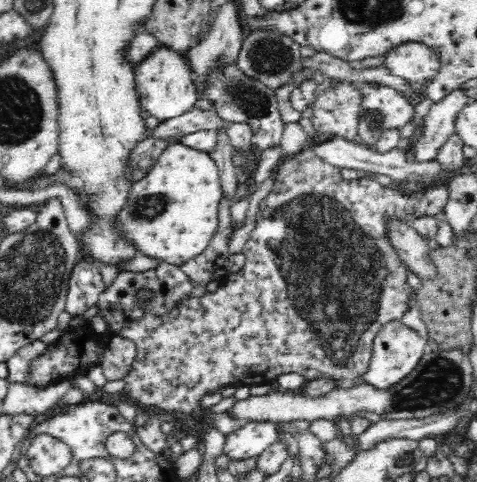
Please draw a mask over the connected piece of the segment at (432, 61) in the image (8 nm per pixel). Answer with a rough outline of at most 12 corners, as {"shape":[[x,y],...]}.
{"shape":[[407,40],[383,53],[382,67],[407,83],[441,72],[434,49]]}

